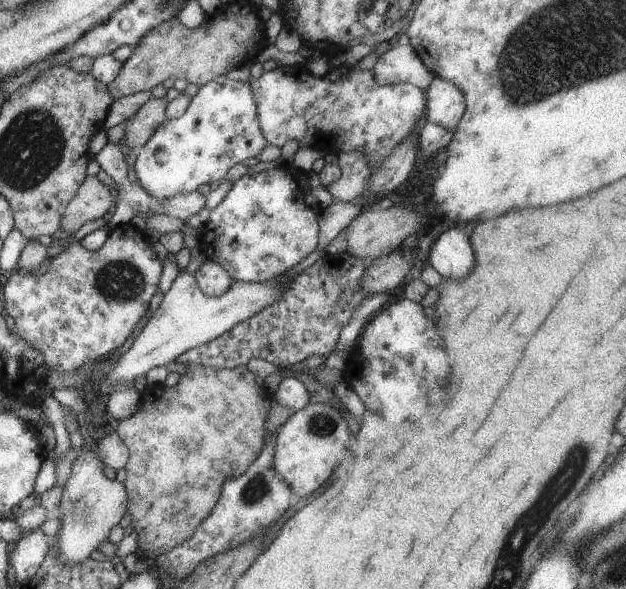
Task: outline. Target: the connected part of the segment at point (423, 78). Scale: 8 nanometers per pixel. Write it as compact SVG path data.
M409 45L397 46L379 56L373 68L379 85L409 83L426 90L434 75Z

